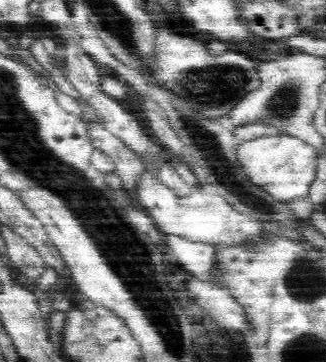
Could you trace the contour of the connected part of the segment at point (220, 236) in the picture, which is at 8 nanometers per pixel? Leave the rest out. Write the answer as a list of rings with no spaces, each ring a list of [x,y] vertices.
[[[143,170],[137,184],[137,198],[160,232],[216,246],[235,246],[236,243],[251,242],[253,238],[259,238],[259,234],[263,234],[261,222],[235,211],[210,184],[202,182],[199,186],[192,187],[191,194],[180,197],[159,178],[151,176],[151,173],[153,172]]]

